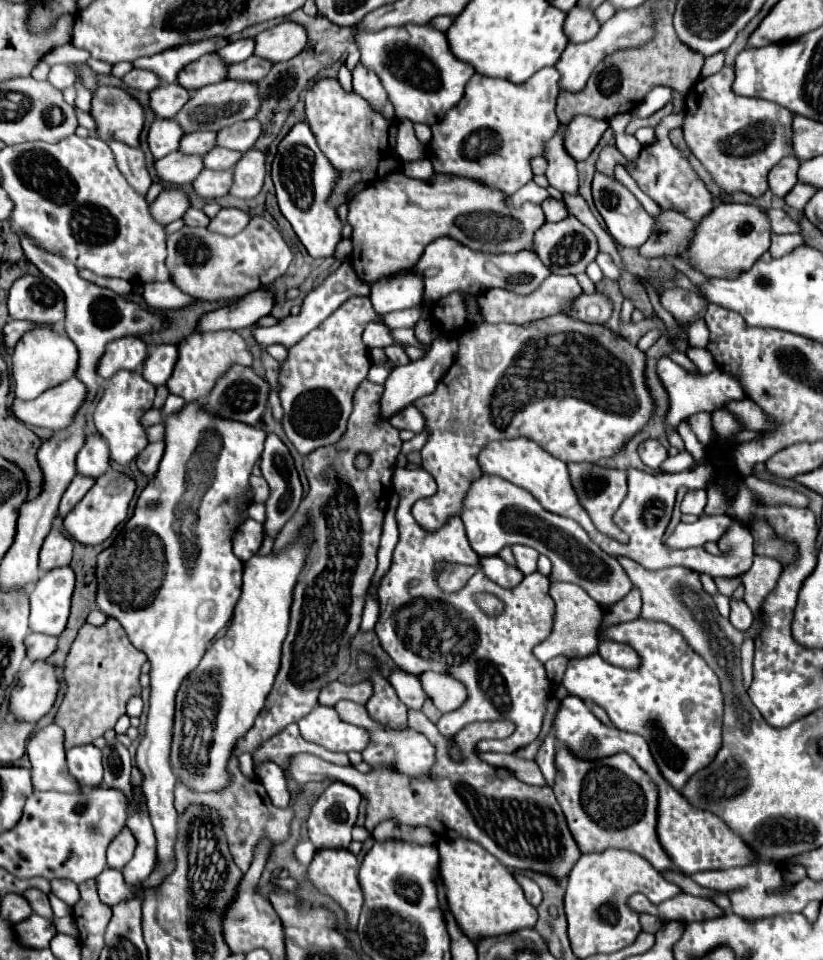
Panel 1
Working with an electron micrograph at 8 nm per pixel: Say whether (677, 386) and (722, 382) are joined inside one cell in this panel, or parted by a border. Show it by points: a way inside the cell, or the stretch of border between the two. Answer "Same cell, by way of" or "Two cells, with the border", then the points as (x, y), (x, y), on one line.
Same cell, by way of (700, 389)

